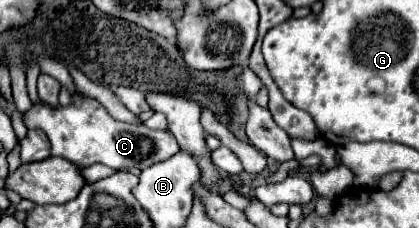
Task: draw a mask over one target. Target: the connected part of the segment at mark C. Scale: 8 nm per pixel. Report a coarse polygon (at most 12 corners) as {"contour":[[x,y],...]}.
{"contour":[[38,101],[22,119],[78,167],[144,169],[180,151],[170,131],[120,123],[100,101]]}

